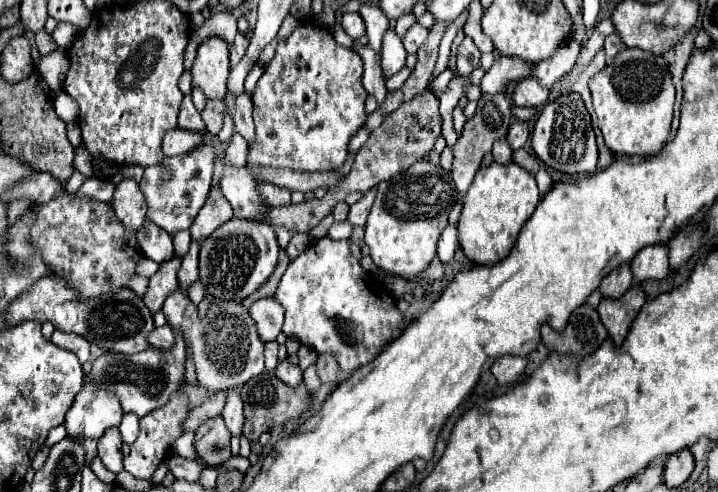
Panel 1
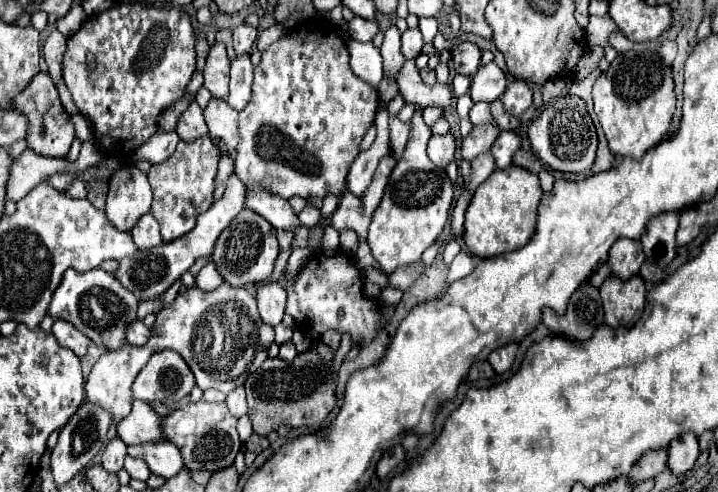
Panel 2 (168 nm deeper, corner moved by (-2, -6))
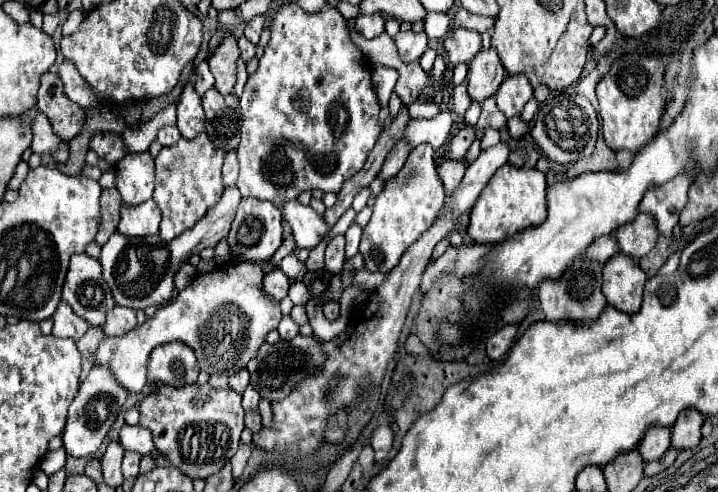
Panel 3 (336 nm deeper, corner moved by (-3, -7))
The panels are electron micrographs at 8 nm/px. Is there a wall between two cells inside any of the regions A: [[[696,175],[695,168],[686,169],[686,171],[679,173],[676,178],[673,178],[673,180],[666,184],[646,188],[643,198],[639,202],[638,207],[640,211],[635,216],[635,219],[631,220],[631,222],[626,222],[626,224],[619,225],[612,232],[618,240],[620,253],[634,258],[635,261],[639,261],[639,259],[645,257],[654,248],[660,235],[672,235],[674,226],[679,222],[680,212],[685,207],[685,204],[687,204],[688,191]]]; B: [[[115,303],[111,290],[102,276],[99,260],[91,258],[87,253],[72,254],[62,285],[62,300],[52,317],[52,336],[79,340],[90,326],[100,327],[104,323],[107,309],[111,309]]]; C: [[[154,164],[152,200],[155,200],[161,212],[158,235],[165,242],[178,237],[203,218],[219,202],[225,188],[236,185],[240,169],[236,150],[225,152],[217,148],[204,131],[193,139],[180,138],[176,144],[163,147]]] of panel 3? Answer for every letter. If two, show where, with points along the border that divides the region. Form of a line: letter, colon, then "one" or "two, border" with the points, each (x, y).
A: two, border (640, 211), (649, 212), (654, 217), (659, 235)
B: two, border (62, 300), (68, 303), (90, 325)
C: two, border (226, 152), (223, 156), (221, 167), (222, 183), (226, 186)

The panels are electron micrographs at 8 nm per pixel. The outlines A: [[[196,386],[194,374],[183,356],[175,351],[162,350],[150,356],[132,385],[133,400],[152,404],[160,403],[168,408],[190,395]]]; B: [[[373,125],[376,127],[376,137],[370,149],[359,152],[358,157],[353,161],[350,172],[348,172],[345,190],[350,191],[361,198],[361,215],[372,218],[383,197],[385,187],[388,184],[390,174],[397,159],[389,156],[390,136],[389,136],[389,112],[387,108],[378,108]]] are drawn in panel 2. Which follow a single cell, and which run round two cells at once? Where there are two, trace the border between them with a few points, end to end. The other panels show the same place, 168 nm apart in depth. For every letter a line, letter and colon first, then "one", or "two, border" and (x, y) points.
A: one
B: two, border (388, 154), (383, 155), (379, 159), (369, 185), (361, 197)

